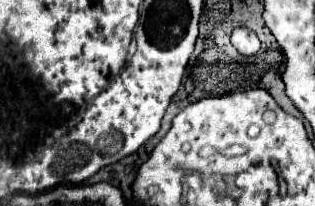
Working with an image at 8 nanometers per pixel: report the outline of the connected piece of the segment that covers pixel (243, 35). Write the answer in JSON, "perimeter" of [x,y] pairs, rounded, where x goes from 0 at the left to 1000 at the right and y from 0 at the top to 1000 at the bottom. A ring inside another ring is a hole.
{"perimeter":[[[759,126],[733,165],[733,214],[771,262],[771,272],[803,272],[822,243],[822,184],[803,146]]]}

